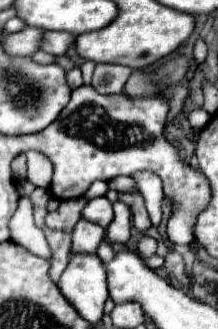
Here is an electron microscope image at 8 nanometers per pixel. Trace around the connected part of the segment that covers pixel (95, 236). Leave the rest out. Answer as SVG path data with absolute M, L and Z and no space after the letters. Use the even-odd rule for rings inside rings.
M79 220L75 230L73 230L73 244L71 252L73 254L97 254L99 244L105 238L105 230L93 222Z

